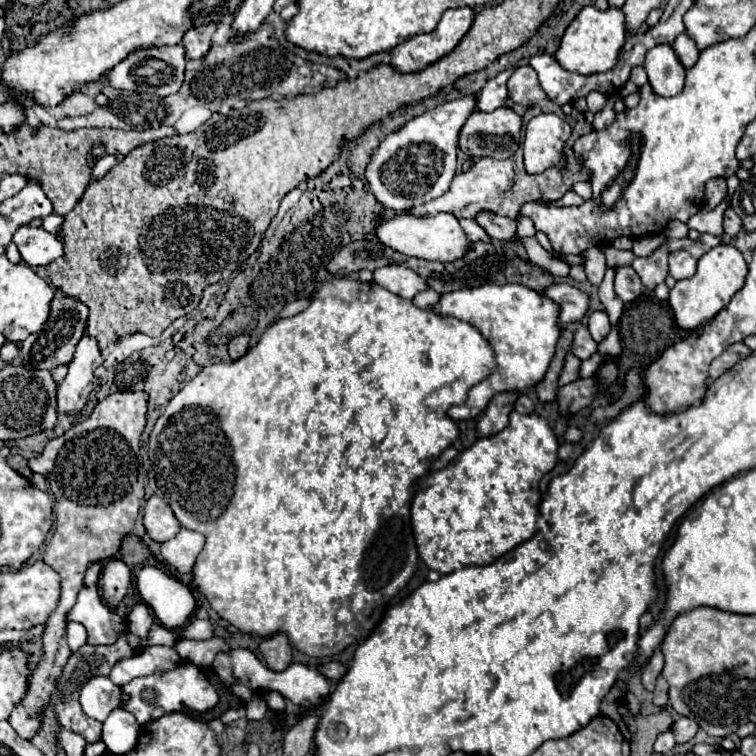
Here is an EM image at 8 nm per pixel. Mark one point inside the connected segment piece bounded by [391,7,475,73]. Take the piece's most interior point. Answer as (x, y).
(422, 50)

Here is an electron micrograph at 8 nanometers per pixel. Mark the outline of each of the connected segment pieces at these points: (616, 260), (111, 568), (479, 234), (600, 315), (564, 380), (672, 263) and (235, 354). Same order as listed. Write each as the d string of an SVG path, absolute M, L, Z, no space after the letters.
M607 247L605 255L607 255L607 267L623 267L635 259L633 251L619 251L615 247Z
M109 559L105 563L100 578L100 587L103 591L103 599L112 609L115 609L127 595L131 581L132 572L121 559Z
M459 219L459 223L461 223L467 239L471 239L471 241L489 241L489 235L475 221L471 221L471 219Z
M595 311L589 315L589 331L597 343L601 343L609 335L609 329L611 325L609 325L609 317L605 311Z
M567 353L565 365L563 365L563 371L559 377L559 385L567 385L567 383L579 379L579 365L581 365L581 359L577 359L573 353Z
M675 251L669 257L669 275L673 279L689 279L697 271L697 259L691 257L687 251Z
M237 335L237 337L233 337L231 341L229 341L229 355L231 355L231 359L239 359L245 351L247 351L247 347L249 347L249 335Z

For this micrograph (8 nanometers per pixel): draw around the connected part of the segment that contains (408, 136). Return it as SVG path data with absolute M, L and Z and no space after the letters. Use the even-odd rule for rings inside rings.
M473 95L447 101L419 117L409 119L399 131L385 135L365 167L365 181L371 185L373 197L387 209L409 211L411 207L423 205L445 193L455 177L457 135L473 109Z

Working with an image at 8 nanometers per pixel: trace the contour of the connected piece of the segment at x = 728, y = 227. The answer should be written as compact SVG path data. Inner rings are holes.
M729 207L727 211L725 211L725 219L723 219L723 227L725 227L725 233L729 235L729 237L733 237L733 235L737 235L737 231L741 229L741 219L737 217L737 213Z

